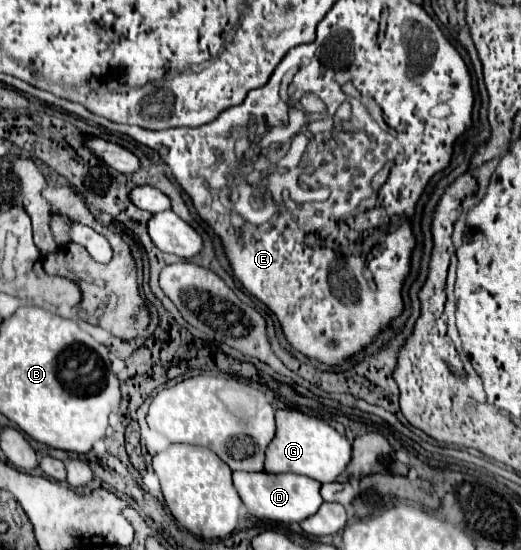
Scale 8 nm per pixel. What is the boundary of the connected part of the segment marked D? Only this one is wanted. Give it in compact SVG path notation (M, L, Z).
M234 472L234 488L238 490L244 506L256 518L266 518L274 522L302 522L316 514L324 502L320 496L320 482L300 476L300 474L268 474L268 472Z

